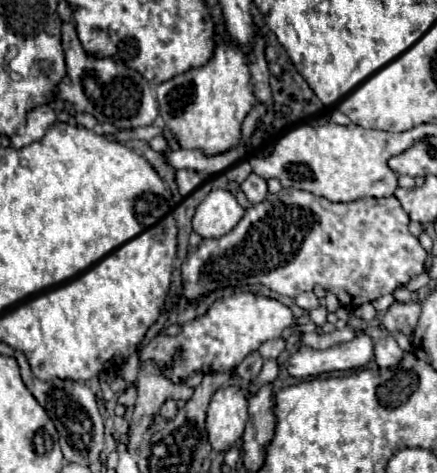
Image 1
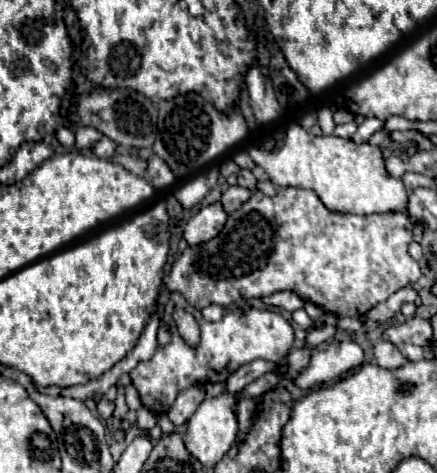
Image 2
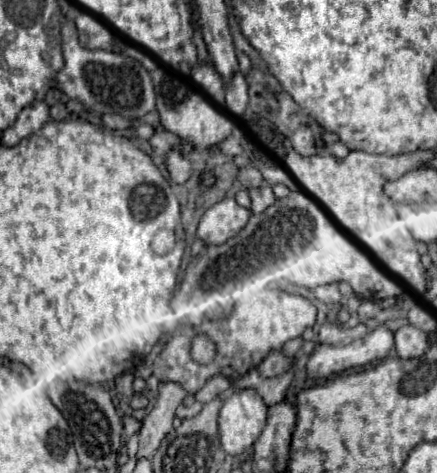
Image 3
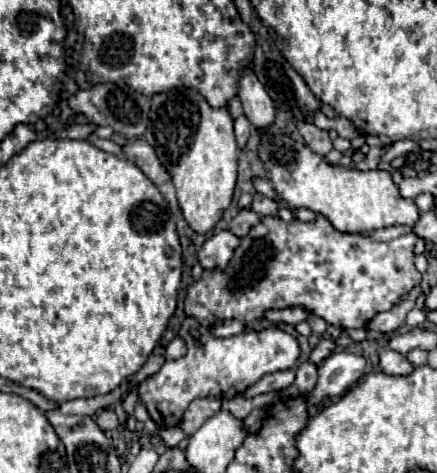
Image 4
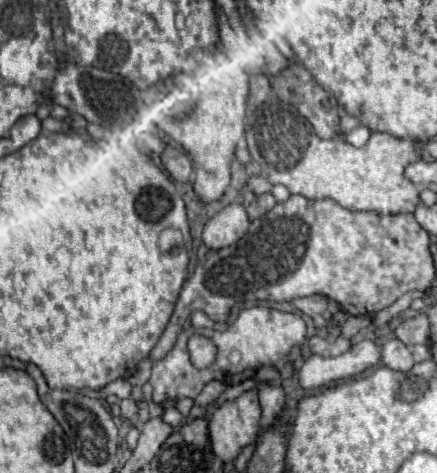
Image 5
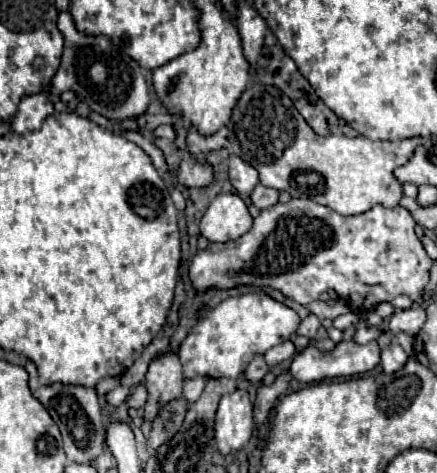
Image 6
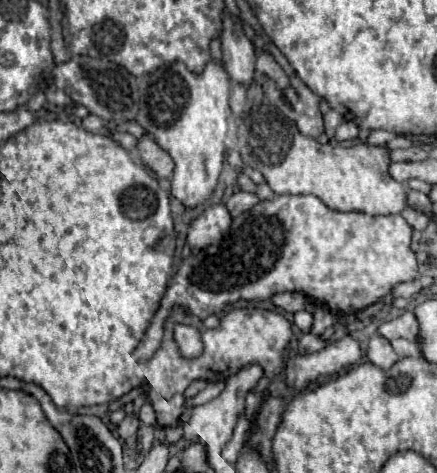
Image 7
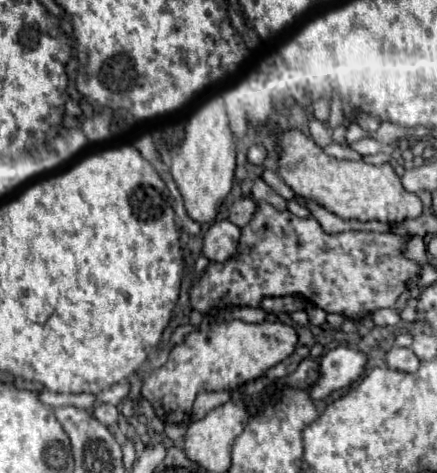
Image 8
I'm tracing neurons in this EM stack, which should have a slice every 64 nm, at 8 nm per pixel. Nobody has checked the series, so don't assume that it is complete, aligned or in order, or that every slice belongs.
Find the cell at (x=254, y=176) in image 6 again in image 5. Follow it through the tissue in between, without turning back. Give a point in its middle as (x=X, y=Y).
(x=260, y=186)

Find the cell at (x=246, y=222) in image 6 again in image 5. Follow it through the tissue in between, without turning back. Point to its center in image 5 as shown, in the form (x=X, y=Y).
(x=227, y=227)

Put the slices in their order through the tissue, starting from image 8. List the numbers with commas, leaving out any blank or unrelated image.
8, 4, 2, 7, 5, 3, 1, 6

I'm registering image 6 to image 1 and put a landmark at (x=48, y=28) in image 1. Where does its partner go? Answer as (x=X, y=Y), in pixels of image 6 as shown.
(x=45, y=23)

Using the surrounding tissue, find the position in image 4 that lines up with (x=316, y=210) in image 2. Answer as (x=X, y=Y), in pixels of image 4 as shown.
(x=327, y=227)

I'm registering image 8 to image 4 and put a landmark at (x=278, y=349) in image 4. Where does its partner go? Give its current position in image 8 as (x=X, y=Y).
(x=280, y=336)

